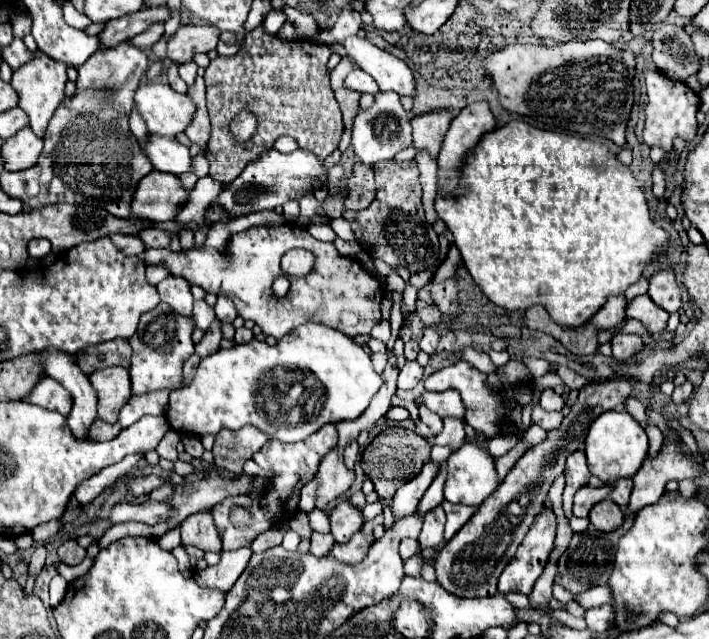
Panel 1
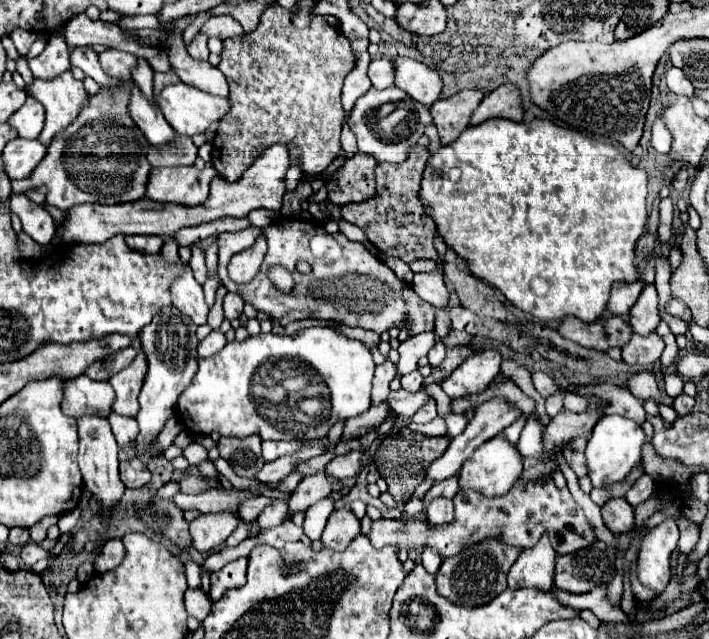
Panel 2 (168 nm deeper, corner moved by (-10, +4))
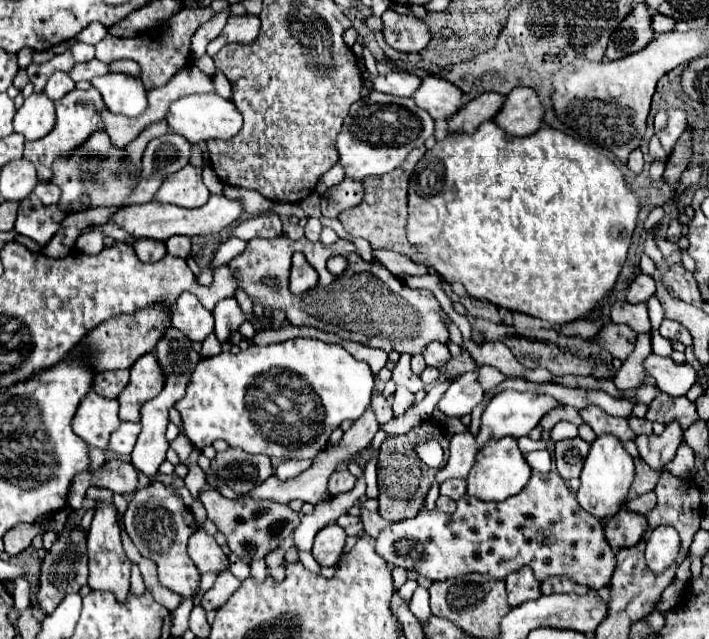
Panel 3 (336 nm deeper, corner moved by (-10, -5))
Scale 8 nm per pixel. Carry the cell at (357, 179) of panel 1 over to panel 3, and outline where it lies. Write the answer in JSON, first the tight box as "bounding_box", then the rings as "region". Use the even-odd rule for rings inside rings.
{"bounding_box":[321,178,363,218],"region":[[[345,178],[341,184],[329,188],[321,196],[321,214],[325,218],[337,218],[343,210],[357,206],[363,200],[363,184]]]}

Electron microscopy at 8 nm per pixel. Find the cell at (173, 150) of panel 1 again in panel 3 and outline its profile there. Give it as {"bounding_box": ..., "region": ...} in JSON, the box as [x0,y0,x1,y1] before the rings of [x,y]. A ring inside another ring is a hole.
{"bounding_box":[91,73,147,116],"region":[[[110,73],[91,80],[93,86],[101,92],[107,108],[113,114],[139,116],[147,108],[147,92],[140,78],[123,73]]]}

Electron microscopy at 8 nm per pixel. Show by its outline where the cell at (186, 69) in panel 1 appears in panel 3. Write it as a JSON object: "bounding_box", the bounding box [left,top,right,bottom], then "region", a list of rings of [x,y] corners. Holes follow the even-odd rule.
{"bounding_box":[191,4,229,58],"region":[[[229,4],[219,12],[215,14],[209,22],[205,22],[193,36],[193,42],[191,42],[191,52],[193,52],[193,58],[201,58],[205,54],[205,46],[215,38],[219,36],[219,32],[223,30],[225,22],[229,18]]]}

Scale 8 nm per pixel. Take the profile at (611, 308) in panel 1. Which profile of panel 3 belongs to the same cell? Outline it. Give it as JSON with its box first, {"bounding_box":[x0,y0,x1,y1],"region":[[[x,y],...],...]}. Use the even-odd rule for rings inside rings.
{"bounding_box":[627,272,655,304],"region":[[[641,272],[641,274],[631,282],[631,286],[629,286],[629,290],[627,290],[627,302],[631,302],[631,304],[647,302],[653,294],[655,294],[655,282],[653,282],[653,278]]]}

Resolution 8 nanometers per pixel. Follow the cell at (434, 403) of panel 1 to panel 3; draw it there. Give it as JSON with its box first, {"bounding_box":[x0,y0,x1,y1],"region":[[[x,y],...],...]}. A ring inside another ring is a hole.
{"bounding_box":[371,394,393,424],"region":[[[375,394],[375,396],[373,396],[371,408],[375,410],[375,416],[377,416],[377,422],[379,422],[379,424],[385,424],[385,422],[389,422],[389,420],[393,418],[391,404],[389,404],[381,394]]]}

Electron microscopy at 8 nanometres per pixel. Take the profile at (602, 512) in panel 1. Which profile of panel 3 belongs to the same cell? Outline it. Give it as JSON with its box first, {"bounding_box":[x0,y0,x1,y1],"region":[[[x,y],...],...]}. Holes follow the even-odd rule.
{"bounding_box":[605,510,647,550],"region":[[[621,510],[605,524],[605,536],[613,550],[621,550],[623,546],[635,546],[647,530],[647,518],[629,510]]]}

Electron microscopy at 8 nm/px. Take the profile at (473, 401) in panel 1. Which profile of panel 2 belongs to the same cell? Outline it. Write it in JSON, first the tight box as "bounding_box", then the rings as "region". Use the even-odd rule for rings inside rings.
{"bounding_box":[443,349,501,397],"region":[[[495,349],[479,351],[467,357],[443,383],[443,391],[451,397],[463,397],[467,393],[481,393],[501,373],[501,353]]]}

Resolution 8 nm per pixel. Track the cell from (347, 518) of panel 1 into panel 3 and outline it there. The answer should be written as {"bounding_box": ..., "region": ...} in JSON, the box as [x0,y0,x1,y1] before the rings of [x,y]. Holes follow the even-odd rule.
{"bounding_box":[313,524,347,566],"region":[[[327,524],[325,528],[321,528],[315,536],[315,544],[313,544],[313,558],[321,564],[321,566],[337,566],[339,562],[339,554],[343,550],[343,544],[347,540],[347,534],[341,526],[337,524]]]}

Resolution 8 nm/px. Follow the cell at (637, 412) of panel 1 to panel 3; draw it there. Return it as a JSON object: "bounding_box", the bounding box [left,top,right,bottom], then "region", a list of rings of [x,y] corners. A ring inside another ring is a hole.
{"bounding_box":[633,422,681,470],"region":[[[671,422],[663,434],[638,435],[633,442],[641,460],[645,460],[655,470],[663,470],[665,464],[675,458],[677,446],[681,444],[681,428],[677,422]]]}

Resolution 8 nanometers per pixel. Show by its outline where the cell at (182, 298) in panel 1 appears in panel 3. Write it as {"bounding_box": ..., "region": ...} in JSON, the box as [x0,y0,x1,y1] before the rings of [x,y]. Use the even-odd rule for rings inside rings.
{"bounding_box":[171,292,213,342],"region":[[[183,292],[171,312],[171,326],[181,330],[187,338],[203,342],[213,332],[213,314],[201,306],[195,294]]]}

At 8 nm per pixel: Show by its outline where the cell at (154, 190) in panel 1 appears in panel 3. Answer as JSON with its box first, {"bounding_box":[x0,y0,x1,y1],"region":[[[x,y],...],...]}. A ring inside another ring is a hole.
{"bounding_box":[155,164,209,208],"region":[[[191,164],[169,174],[155,194],[157,202],[175,204],[181,208],[199,208],[207,202],[207,198],[209,190],[201,180],[201,170]]]}

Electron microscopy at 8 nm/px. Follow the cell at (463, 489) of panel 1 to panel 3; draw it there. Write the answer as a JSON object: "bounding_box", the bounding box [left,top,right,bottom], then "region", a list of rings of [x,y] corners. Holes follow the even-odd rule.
{"bounding_box":[467,438,533,500],"region":[[[499,438],[499,442],[487,442],[487,446],[483,446],[483,450],[479,450],[475,464],[467,476],[469,482],[469,496],[475,496],[479,500],[505,500],[509,496],[519,494],[525,484],[529,482],[533,470],[527,464],[527,460],[523,458],[517,440],[515,438]]]}

